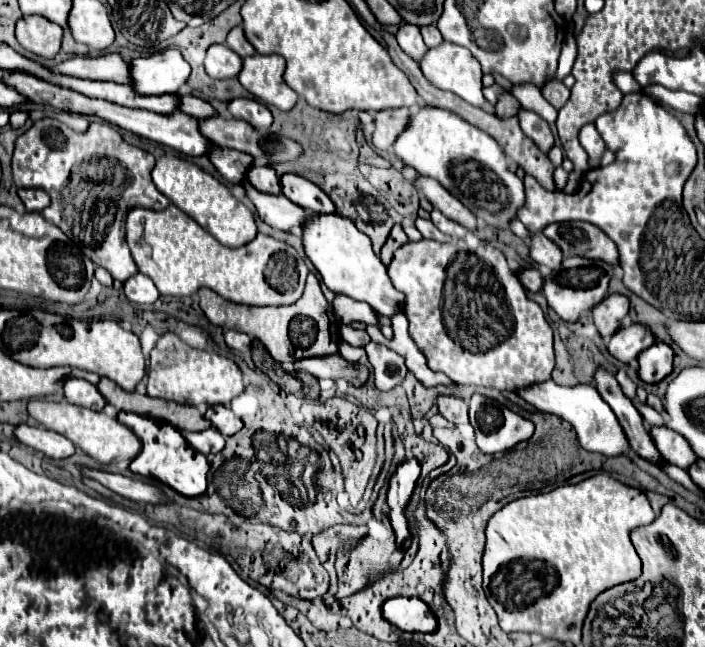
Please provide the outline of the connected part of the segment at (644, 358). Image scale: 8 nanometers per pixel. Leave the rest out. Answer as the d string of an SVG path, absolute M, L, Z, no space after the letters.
M657 342L639 354L639 376L647 384L663 380L673 370L673 348L665 342Z

